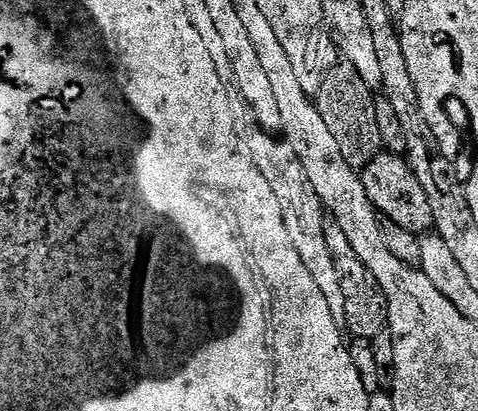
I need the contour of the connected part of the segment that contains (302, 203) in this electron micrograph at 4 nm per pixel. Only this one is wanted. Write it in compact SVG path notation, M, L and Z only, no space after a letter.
M258 131L254 141L258 144L256 164L258 170L268 179L272 191L282 208L282 221L286 224L286 234L296 251L300 255L300 263L309 270L316 268L319 261L327 260L330 250L328 236L328 214L322 207L322 201L314 193L314 188L308 183L306 172L302 166L300 155L294 152L293 144L277 141L269 132Z

